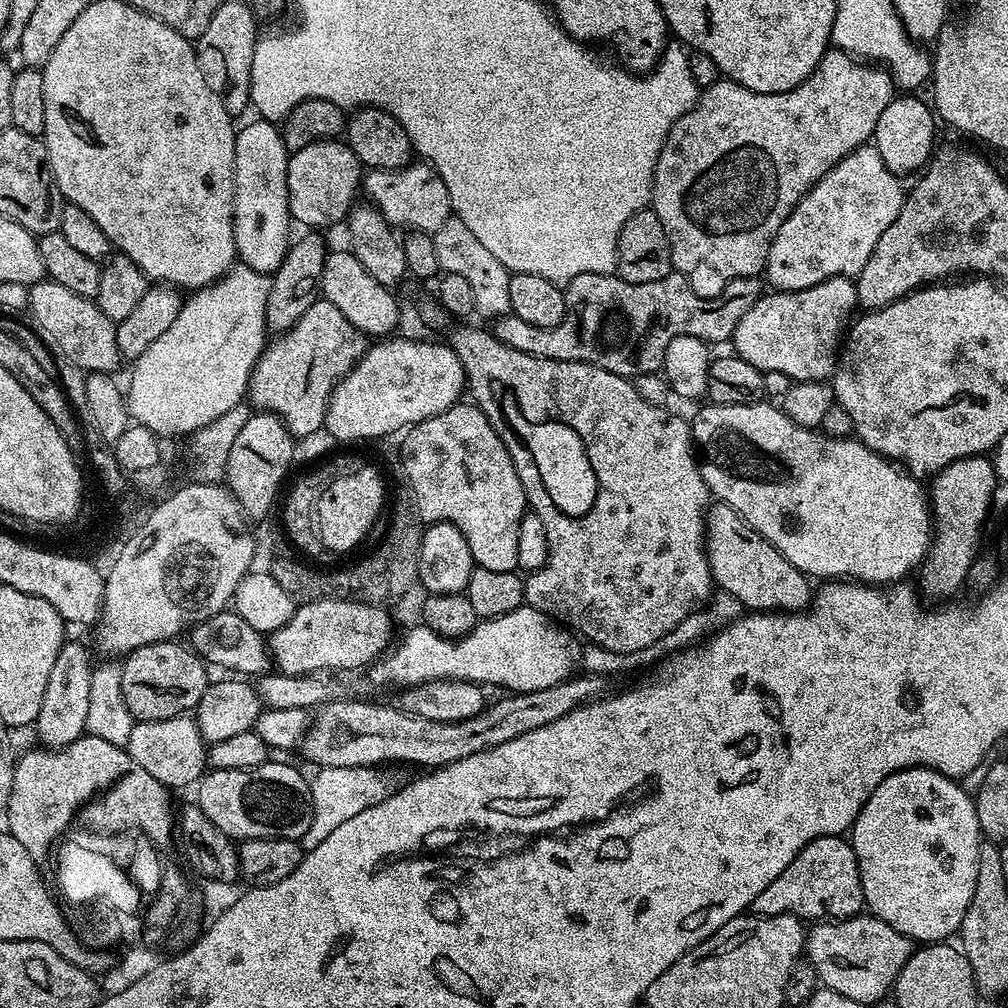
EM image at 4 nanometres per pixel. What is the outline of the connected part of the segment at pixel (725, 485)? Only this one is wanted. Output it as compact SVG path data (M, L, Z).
M761 402L742 406L709 403L708 408L702 409L696 417L691 417L692 443L698 457L700 473L709 493L719 503L730 505L755 532L762 534L766 542L775 546L796 569L809 578L817 576L817 581L820 582L850 580L869 586L891 586L908 578L911 572L913 575L923 564L928 549L932 546L934 535L930 496L925 485L923 488L920 485L923 483L917 477L901 470L887 456L879 456L874 450L867 448L862 441L855 438L835 440L833 436L825 436L817 429L798 426L798 422L794 422L785 414L783 407L776 405L775 408L772 404L775 403Z

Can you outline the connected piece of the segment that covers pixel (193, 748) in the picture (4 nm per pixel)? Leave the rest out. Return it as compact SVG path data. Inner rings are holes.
M188 714L136 722L130 730L126 751L148 780L157 780L165 789L195 785L206 772L206 745L195 719Z

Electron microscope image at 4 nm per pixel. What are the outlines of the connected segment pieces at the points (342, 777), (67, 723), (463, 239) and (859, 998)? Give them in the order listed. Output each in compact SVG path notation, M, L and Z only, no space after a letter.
M375 767L370 768L320 768L316 777L311 777L312 789L312 817L310 830L300 837L298 843L304 852L312 852L314 846L319 846L324 839L342 822L350 822L354 814L362 814L362 810L370 810L370 806L378 806L390 794L388 780L383 776L383 771Z
M66 642L62 650L58 650L58 658L54 658L54 670L50 670L50 682L46 682L46 694L42 694L42 710L38 710L34 725L43 747L59 750L85 735L93 669L92 656L82 645Z
M455 216L448 217L446 222L433 233L440 270L459 274L469 283L474 291L475 313L490 319L507 315L511 308L509 278L511 273L502 266L498 258L487 250L486 246L474 236L466 224Z
M871 914L816 922L806 932L806 959L814 966L817 981L823 987L846 994L846 998L854 998L854 1002L862 1002L865 1006L883 1001L893 991L898 974L913 951L913 941Z

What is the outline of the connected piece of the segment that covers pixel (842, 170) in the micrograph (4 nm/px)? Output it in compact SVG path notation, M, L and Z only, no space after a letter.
M875 147L856 148L846 158L842 158L823 176L811 190L794 206L794 210L782 222L774 242L770 246L766 277L773 284L773 289L781 292L806 291L808 287L817 286L835 276L855 278L859 276L862 266L874 254L882 230L890 227L890 222L898 218L904 205L906 188L900 185L901 177L891 172L882 162Z

